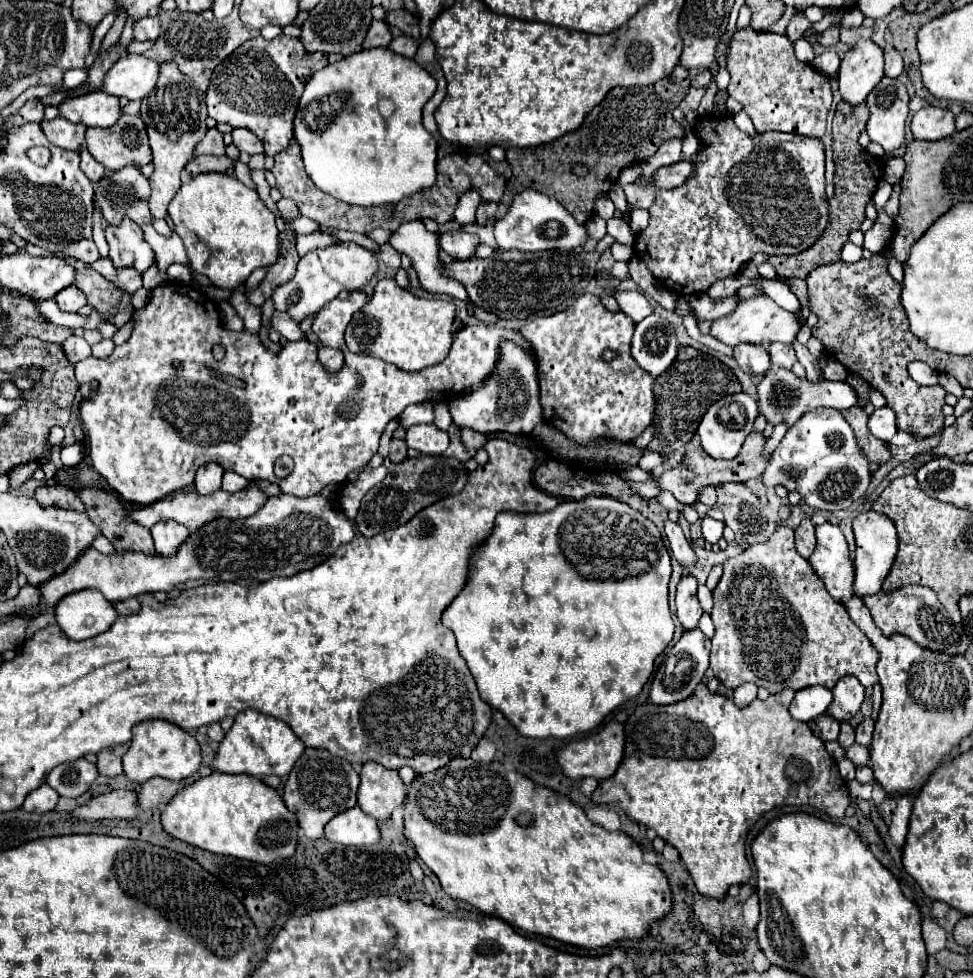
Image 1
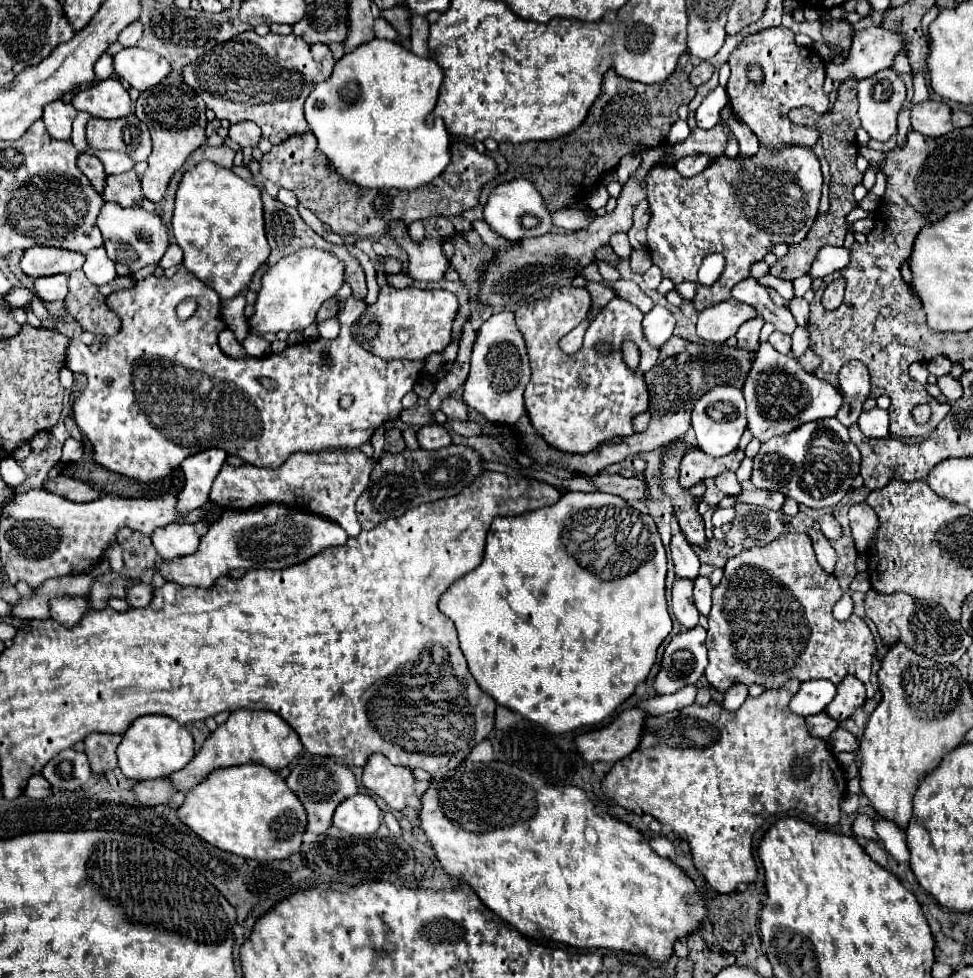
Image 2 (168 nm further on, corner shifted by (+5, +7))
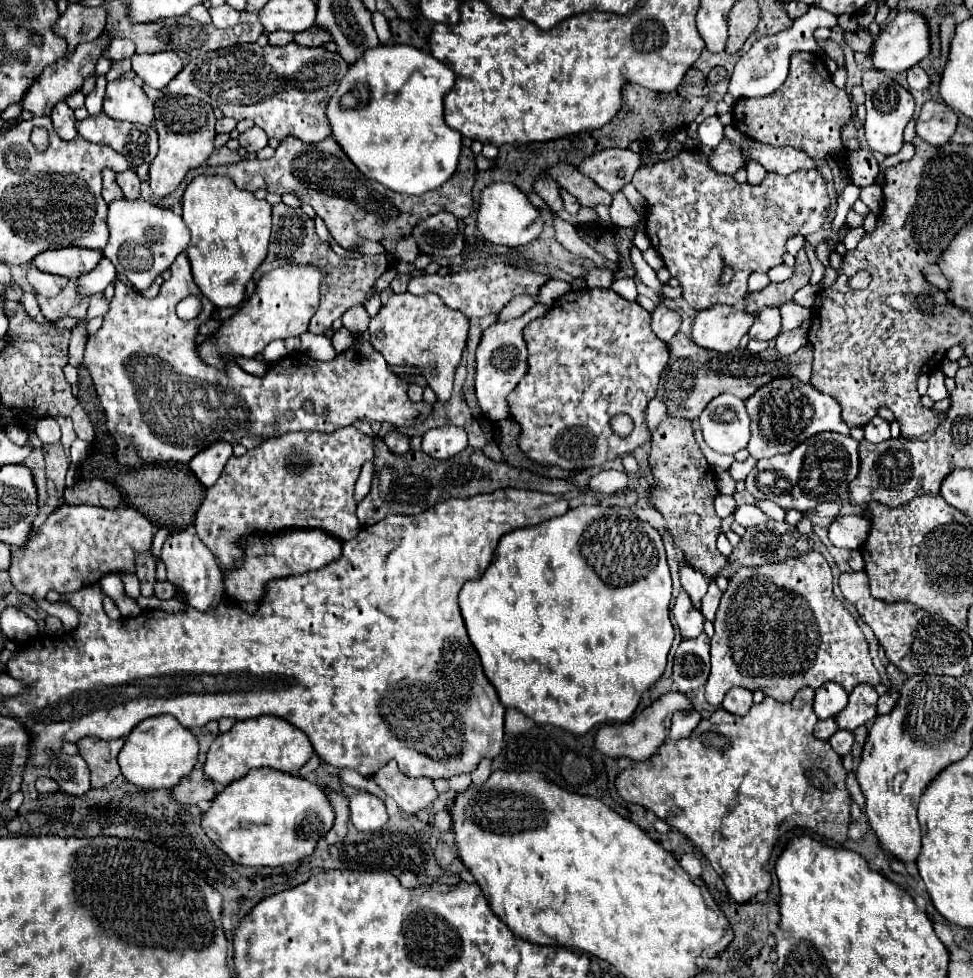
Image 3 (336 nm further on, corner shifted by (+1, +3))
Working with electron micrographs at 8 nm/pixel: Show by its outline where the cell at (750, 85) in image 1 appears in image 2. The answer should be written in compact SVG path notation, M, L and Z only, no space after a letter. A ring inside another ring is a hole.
M787 27L765 29L755 35L747 35L741 45L729 57L731 77L727 83L727 95L731 109L739 121L749 125L757 135L759 143L771 149L781 147L813 147L817 143L817 131L811 127L797 127L789 121L789 111L793 107L809 107L815 113L829 111L829 99L823 93L825 65L813 47L799 47L795 43L795 33ZM759 63L765 71L765 81L761 85L747 83L747 65Z

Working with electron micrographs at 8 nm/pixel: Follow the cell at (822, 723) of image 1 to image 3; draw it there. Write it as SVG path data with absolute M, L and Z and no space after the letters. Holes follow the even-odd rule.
M831 717L831 719L825 719L825 721L817 721L813 735L815 735L817 739L829 739L837 729L839 729L839 727L837 727L835 719Z

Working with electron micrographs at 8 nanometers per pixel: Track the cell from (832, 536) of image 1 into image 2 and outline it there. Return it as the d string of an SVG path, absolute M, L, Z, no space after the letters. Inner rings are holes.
M823 515L817 523L819 523L819 529L823 531L823 535L825 535L827 539L831 539L831 541L833 541L833 539L839 539L841 533L843 533L839 521L837 521L833 515Z

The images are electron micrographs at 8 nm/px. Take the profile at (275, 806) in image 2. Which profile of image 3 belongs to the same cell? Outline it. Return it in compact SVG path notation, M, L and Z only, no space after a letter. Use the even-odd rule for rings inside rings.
M255 769L215 795L201 825L205 835L235 863L277 867L313 853L315 843L333 825L333 809L321 785L277 769Z

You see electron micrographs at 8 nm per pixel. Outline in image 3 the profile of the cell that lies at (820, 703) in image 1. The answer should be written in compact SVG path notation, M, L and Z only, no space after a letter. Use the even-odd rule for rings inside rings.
M829 681L823 683L817 691L815 691L815 701L813 701L813 711L819 719L829 719L833 715L837 715L843 707L847 705L847 693L841 685Z

